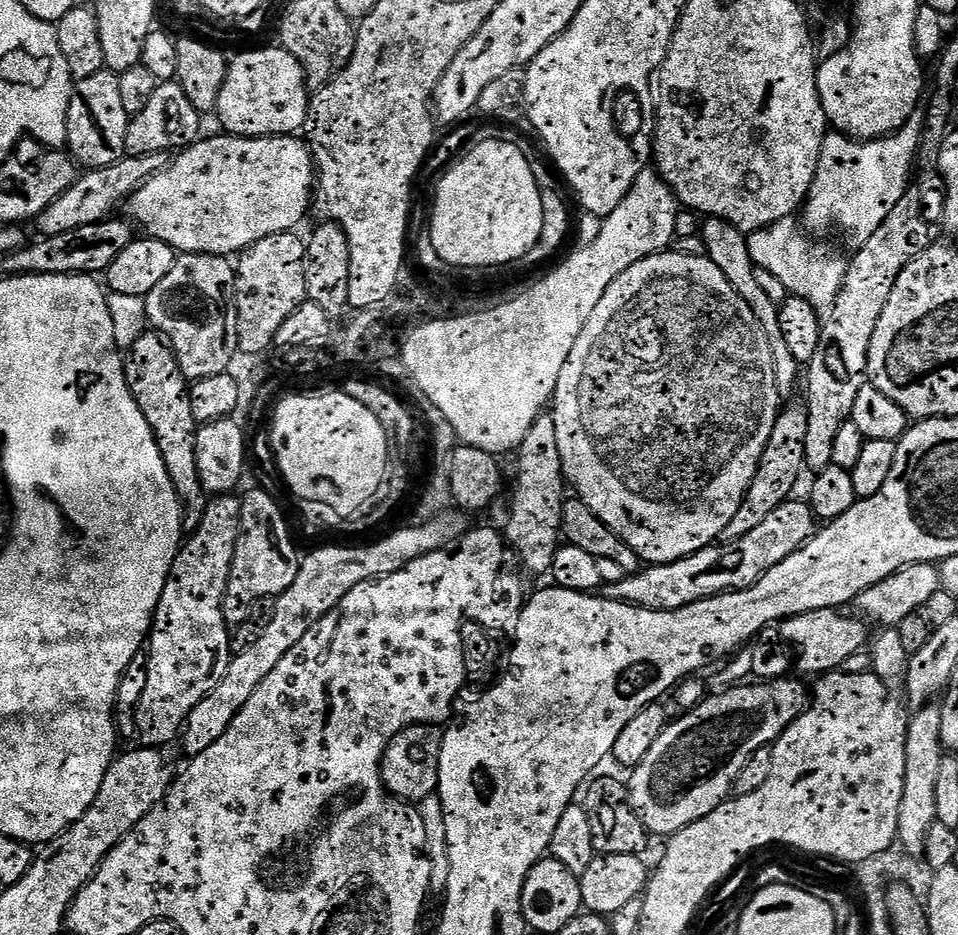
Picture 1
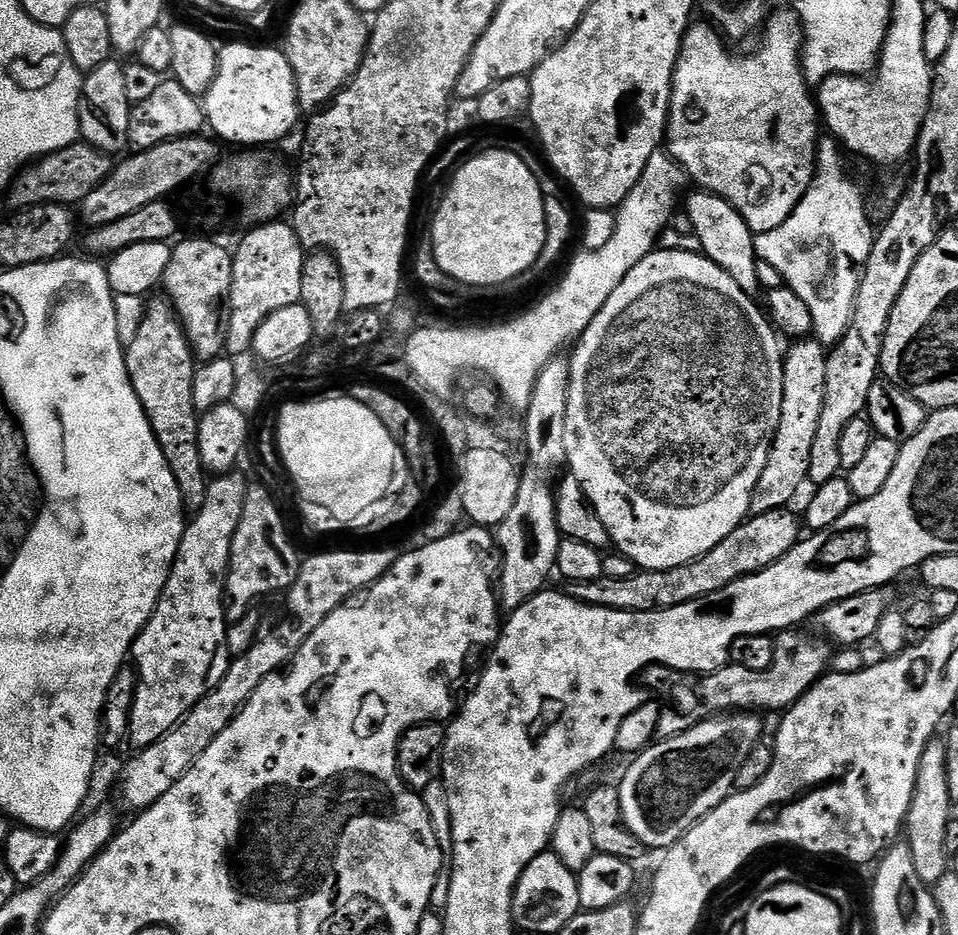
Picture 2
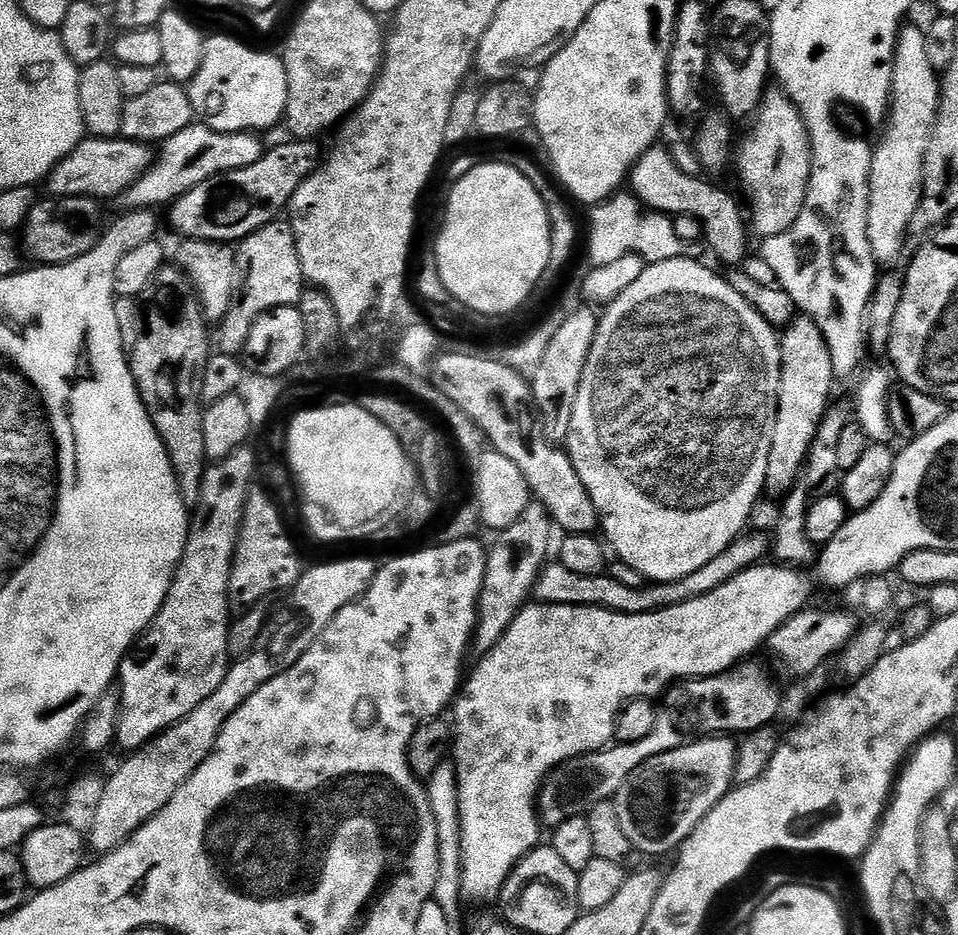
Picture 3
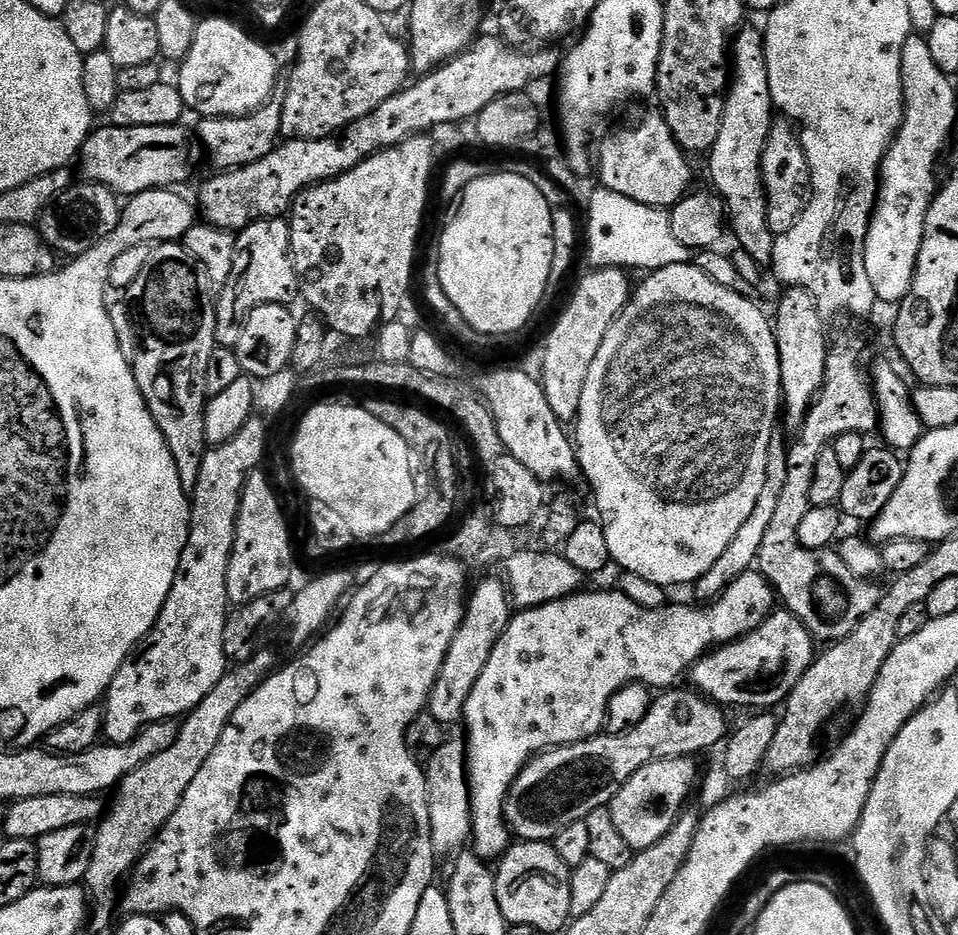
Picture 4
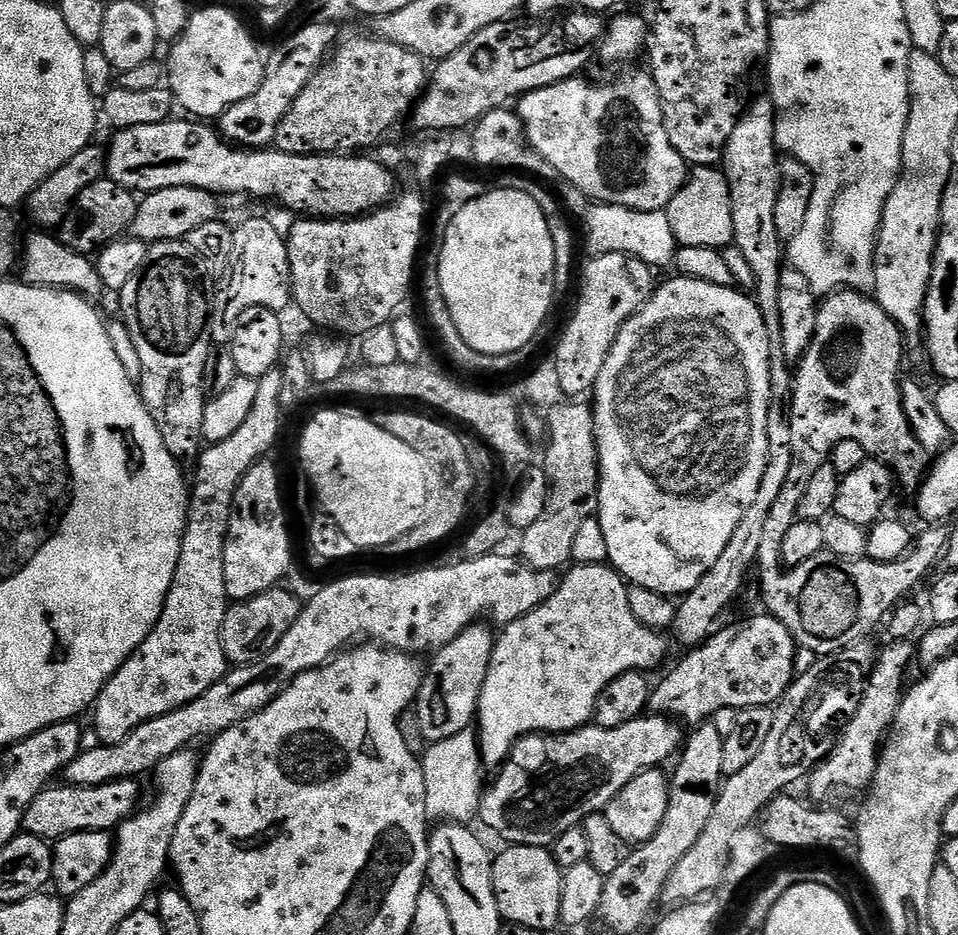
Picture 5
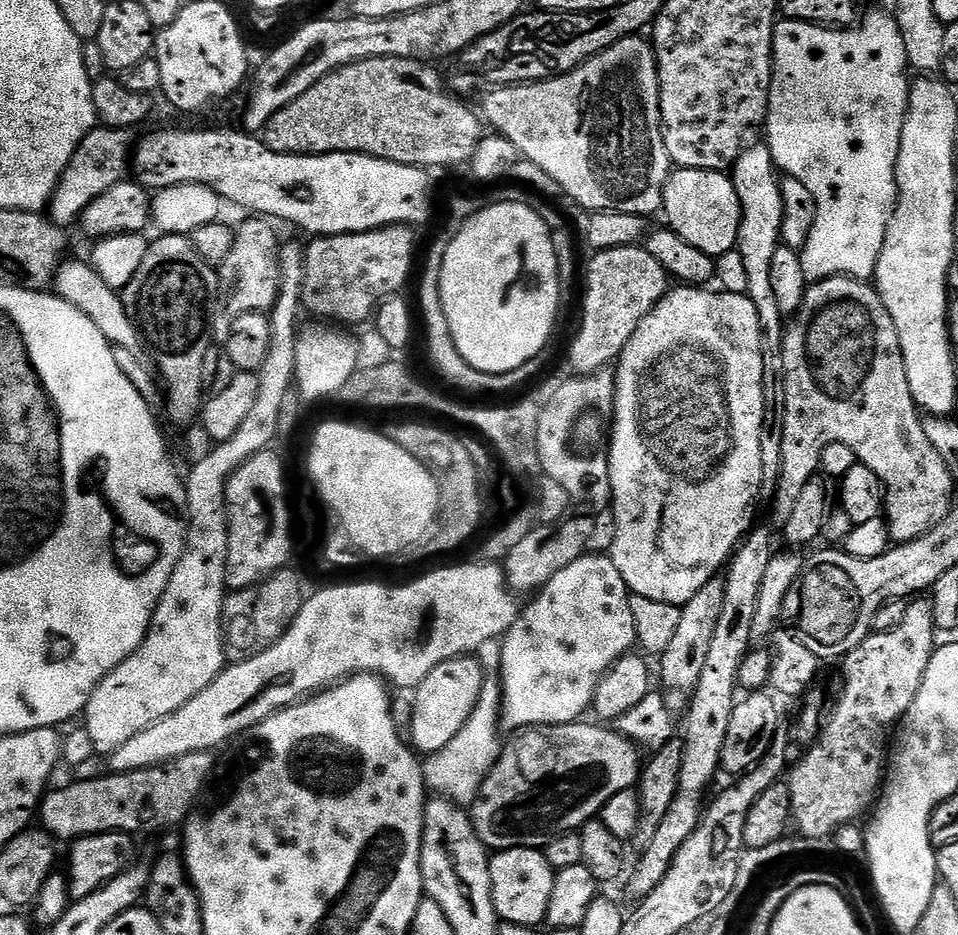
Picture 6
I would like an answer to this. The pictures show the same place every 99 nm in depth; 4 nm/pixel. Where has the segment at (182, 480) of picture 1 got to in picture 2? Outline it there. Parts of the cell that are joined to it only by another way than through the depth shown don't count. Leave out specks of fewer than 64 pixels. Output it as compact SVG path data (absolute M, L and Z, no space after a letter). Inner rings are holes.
M171 299L147 301L142 326L138 326L134 342L126 345L124 361L134 394L138 394L138 402L142 402L142 410L158 438L158 446L162 446L162 454L166 454L166 462L178 482L185 509L200 508L210 476L198 450L200 421L194 406L194 374L198 361Z

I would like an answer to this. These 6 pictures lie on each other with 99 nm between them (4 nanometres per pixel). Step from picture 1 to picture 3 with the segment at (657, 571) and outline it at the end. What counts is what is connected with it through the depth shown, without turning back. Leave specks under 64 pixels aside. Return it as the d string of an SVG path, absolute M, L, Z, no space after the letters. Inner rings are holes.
M745 531L733 544L726 546L726 550L722 550L722 554L718 554L718 558L713 558L711 562L706 562L706 566L694 570L694 574L686 574L686 578L678 578L674 582L665 584L648 582L640 588L623 585L609 574L583 576L575 572L569 564L549 562L544 565L539 578L536 579L534 596L541 604L582 604L632 614L657 612L663 608L685 604L686 601L698 598L702 594L710 594L710 590L718 590L718 586L730 582L730 578L734 578L742 570L761 563L767 557L764 556L767 552L769 555L769 537L767 540L762 533L752 531Z

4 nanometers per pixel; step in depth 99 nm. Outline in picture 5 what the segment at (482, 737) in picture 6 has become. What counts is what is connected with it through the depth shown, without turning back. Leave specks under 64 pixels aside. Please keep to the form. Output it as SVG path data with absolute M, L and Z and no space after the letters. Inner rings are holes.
M472 728L454 734L454 738L429 743L422 757L422 774L426 782L426 810L433 821L468 826L477 819L480 797L486 787L480 768L480 742Z

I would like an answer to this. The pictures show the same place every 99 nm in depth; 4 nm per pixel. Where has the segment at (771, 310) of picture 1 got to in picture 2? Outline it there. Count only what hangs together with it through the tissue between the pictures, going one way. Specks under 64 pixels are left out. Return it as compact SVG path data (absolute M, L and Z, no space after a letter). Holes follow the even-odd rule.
M692 190L688 201L685 204L683 201L682 208L687 212L690 222L694 222L700 252L714 261L719 268L726 270L726 274L730 274L730 278L738 282L738 286L746 295L755 297L761 291L756 265L756 237L748 223L742 218L742 214L738 214L738 210L734 210L734 206L730 206L728 200L715 196L713 192L703 190Z

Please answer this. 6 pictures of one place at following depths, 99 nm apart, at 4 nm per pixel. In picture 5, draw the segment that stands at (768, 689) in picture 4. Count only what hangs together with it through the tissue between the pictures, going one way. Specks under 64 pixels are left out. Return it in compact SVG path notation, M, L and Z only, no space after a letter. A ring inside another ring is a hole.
M767 614L752 616L737 628L723 628L684 654L660 681L655 681L648 698L648 708L655 715L699 726L711 721L715 712L727 708L739 710L779 704L798 672L798 645L790 630L778 618Z

